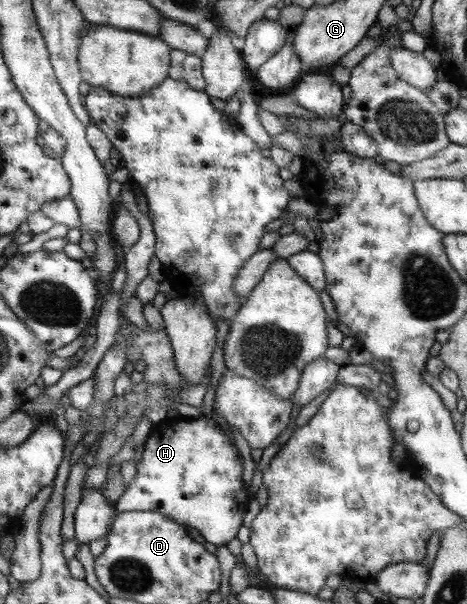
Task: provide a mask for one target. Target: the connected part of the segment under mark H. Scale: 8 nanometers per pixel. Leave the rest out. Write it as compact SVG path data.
M206 415L200 418L180 417L180 422L162 422L151 428L144 441L140 461L135 463L136 473L132 483L125 487L124 494L115 504L116 513L128 511L154 511L168 516L183 526L194 528L205 542L214 546L225 545L236 537L236 530L242 526L242 516L246 512L249 495L242 482L242 464L220 428L208 420Z

